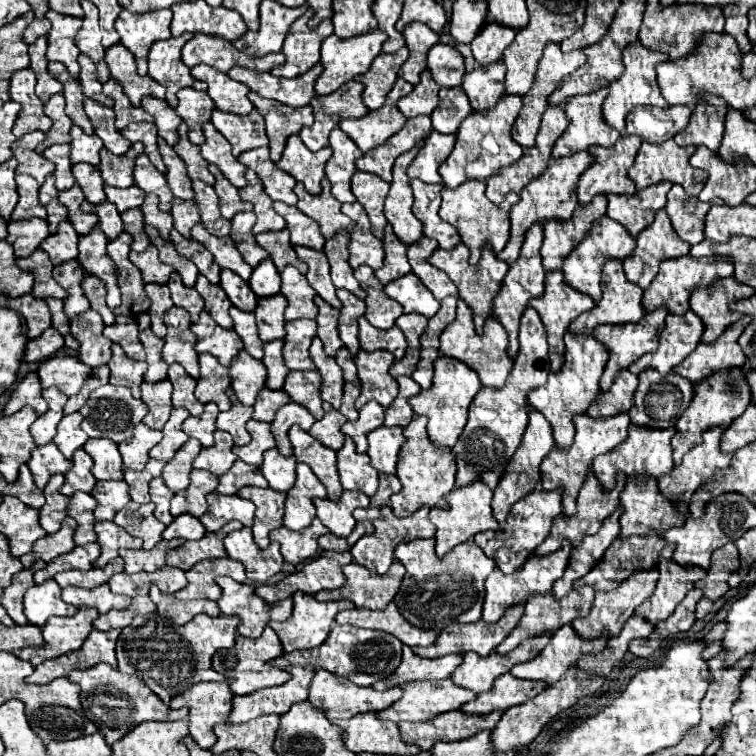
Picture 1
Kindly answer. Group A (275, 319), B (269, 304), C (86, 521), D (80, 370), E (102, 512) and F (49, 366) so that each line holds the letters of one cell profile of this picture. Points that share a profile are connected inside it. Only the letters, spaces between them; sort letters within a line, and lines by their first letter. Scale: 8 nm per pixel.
A B
C
D F
E

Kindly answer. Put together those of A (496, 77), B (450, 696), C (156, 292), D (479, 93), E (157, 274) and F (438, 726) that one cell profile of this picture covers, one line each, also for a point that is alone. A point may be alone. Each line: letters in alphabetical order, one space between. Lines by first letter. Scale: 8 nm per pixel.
A D
B
C
E
F

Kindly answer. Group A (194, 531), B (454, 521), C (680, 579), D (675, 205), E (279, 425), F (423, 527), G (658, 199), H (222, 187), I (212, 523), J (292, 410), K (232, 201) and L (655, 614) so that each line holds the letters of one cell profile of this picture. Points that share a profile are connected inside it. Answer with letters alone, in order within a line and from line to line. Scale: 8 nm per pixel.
A
B
C L
D
E J
F
G
H K
I

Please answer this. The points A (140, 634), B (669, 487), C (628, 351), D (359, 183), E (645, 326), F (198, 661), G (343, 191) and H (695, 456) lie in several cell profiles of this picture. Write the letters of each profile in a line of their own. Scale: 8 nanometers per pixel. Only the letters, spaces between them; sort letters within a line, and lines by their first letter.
A F
B H
C E
D
G

